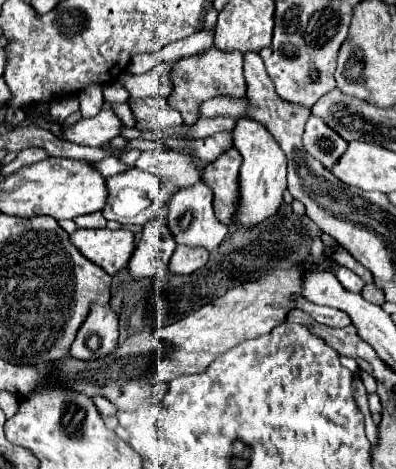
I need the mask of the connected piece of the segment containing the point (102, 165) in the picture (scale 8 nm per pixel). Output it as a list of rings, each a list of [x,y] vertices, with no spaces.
[[[109,156],[109,158],[105,158],[103,162],[97,162],[97,164],[93,164],[103,176],[113,176],[113,174],[121,174],[121,172],[125,172],[125,170],[129,170],[129,166],[127,164],[123,164],[117,156]]]

